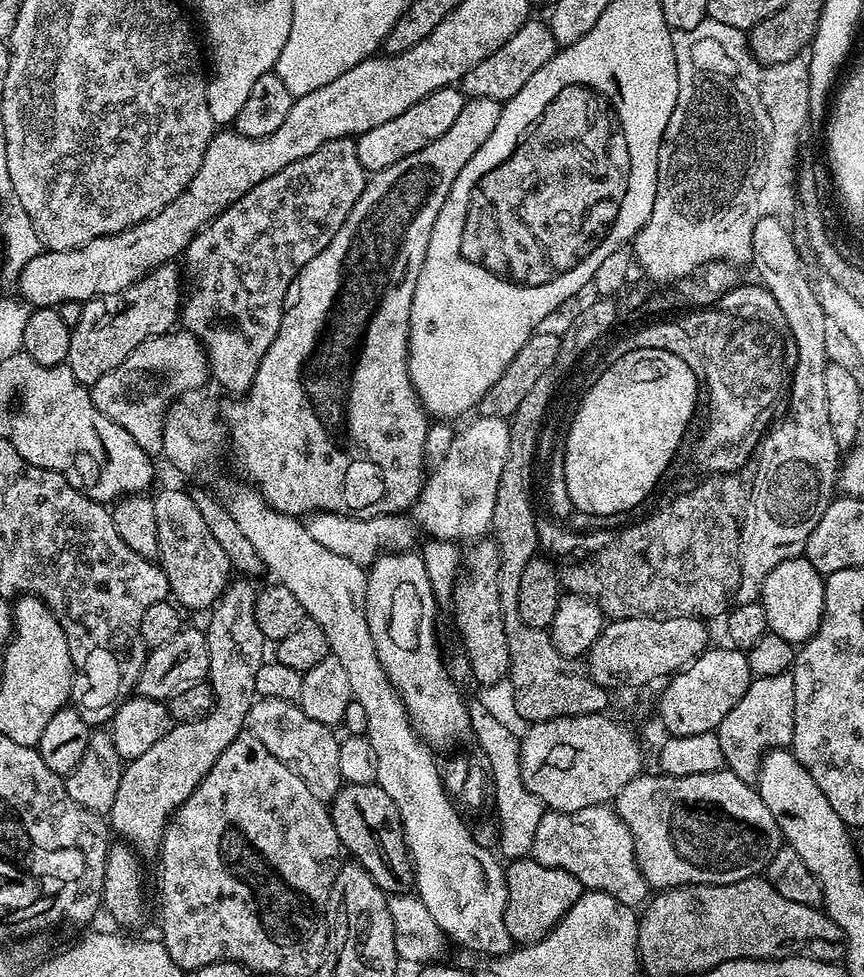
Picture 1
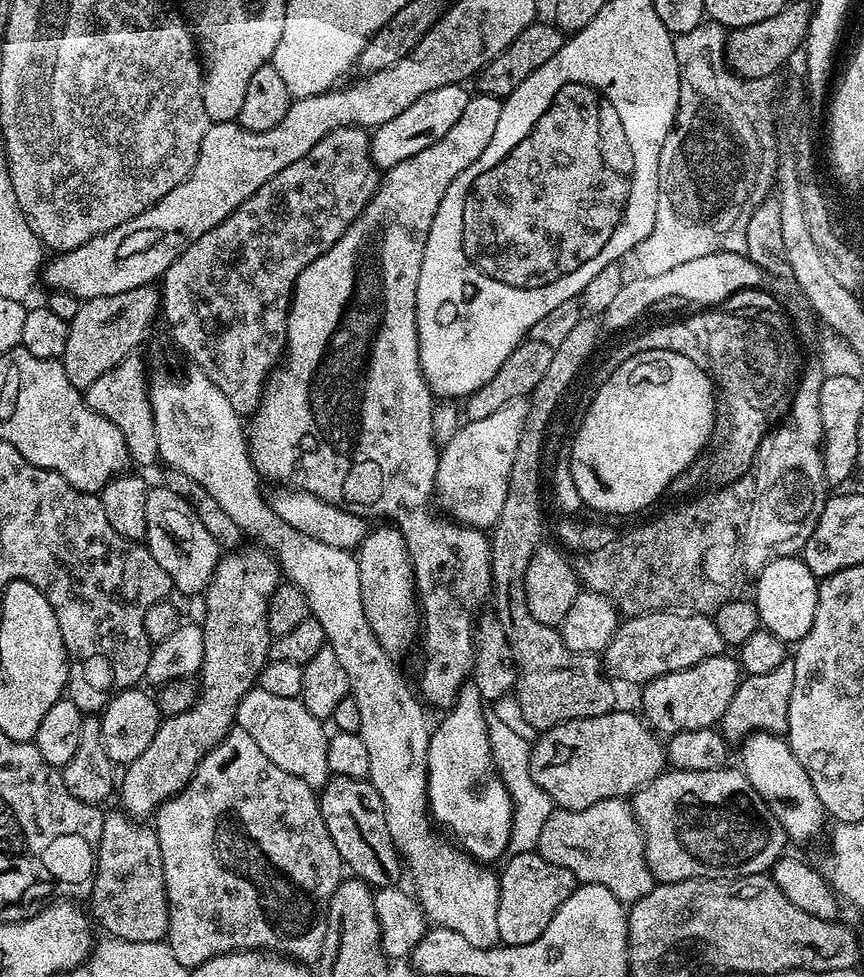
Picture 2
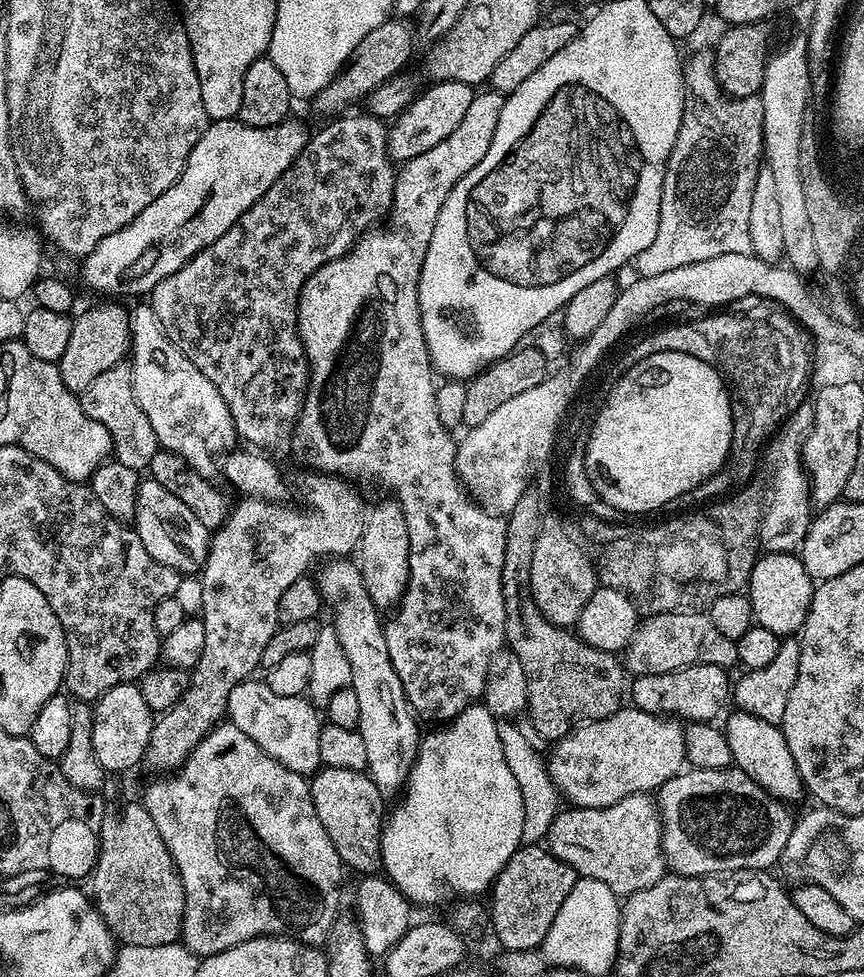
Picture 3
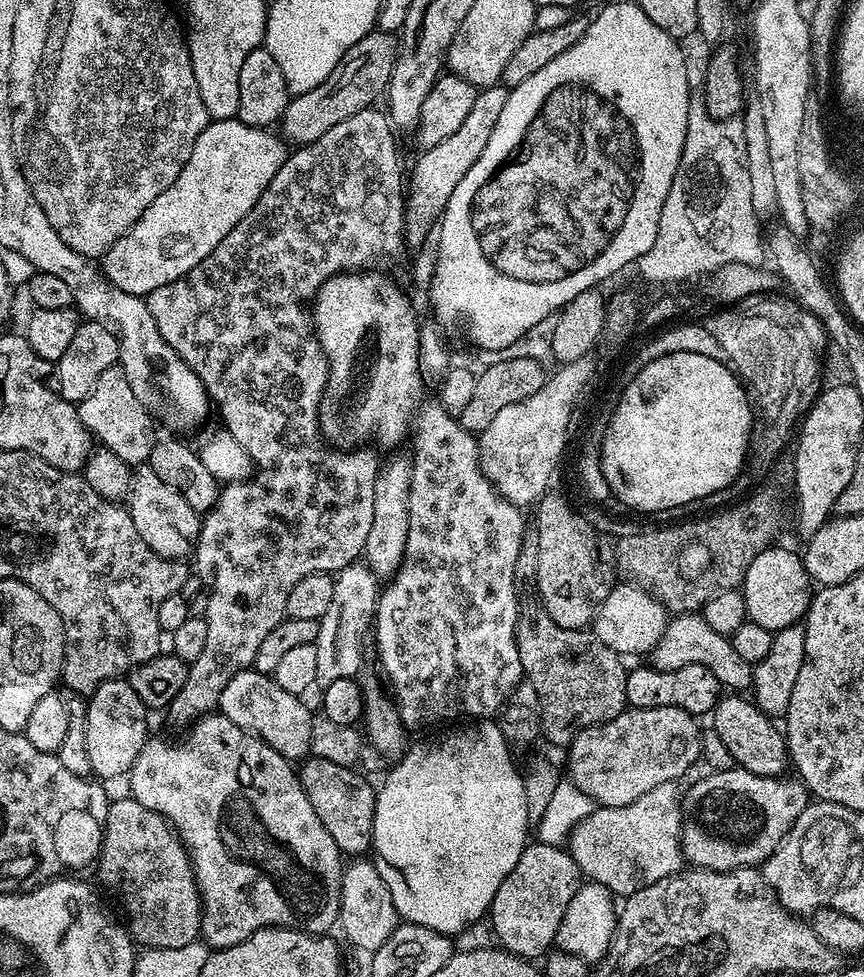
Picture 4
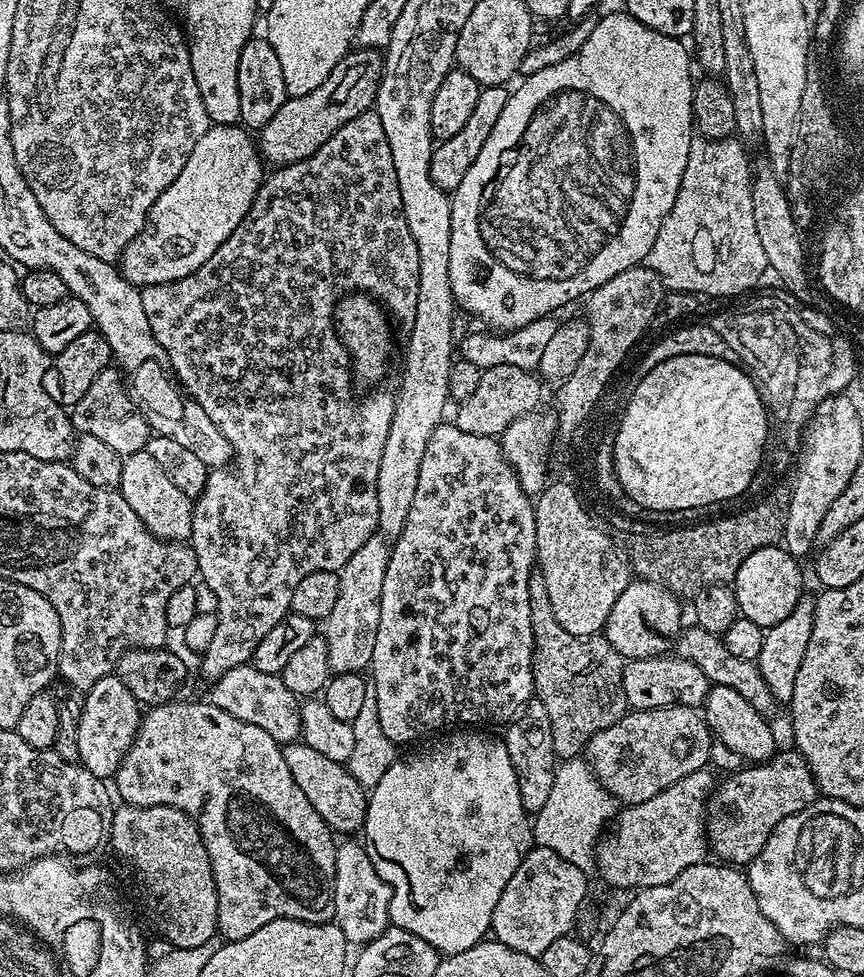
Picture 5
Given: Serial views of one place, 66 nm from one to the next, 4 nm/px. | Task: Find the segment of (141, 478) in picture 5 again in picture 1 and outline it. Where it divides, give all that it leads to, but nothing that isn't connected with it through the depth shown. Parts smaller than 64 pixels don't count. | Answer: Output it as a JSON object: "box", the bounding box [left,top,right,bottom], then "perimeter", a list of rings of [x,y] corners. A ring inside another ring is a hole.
{"box":[154,488,234,610],"perimeter":[[[168,488],[165,492],[155,493],[154,518],[158,518],[158,560],[168,579],[171,599],[184,610],[211,609],[228,587],[234,569],[214,534],[210,534],[198,506],[194,506],[187,491]]]}

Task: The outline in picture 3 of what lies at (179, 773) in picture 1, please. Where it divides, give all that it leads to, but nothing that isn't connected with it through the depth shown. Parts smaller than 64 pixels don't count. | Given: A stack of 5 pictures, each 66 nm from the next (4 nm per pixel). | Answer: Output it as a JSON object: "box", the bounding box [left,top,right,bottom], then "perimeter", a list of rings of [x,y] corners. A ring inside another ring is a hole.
{"box":[144,470,366,770],"perimeter":[[[315,470],[307,473],[300,480],[300,492],[304,495],[304,500],[308,503],[308,508],[291,508],[291,503],[272,503],[270,501],[244,498],[241,504],[231,509],[228,516],[224,520],[222,527],[215,529],[211,533],[208,542],[208,553],[206,554],[206,562],[204,567],[198,573],[200,579],[200,612],[199,615],[204,621],[204,629],[206,630],[206,642],[202,642],[202,654],[198,658],[198,662],[190,670],[188,678],[188,688],[182,694],[182,698],[178,698],[178,702],[174,702],[174,706],[170,706],[170,710],[159,713],[155,717],[152,725],[152,733],[150,734],[150,742],[148,749],[144,755],[147,763],[152,763],[156,768],[164,768],[160,770],[175,770],[184,765],[190,753],[196,749],[198,742],[202,742],[202,738],[206,738],[206,734],[211,732],[217,724],[221,723],[228,715],[228,703],[230,702],[230,690],[234,690],[234,686],[238,686],[244,680],[249,679],[253,675],[252,671],[260,668],[260,659],[262,658],[262,650],[266,650],[266,642],[270,642],[270,638],[275,634],[280,619],[278,618],[278,598],[282,598],[282,593],[286,591],[296,579],[300,576],[308,576],[311,568],[315,569],[321,562],[327,561],[329,558],[344,558],[349,554],[355,553],[360,546],[360,539],[364,533],[364,517],[366,515],[366,503],[360,497],[360,492],[355,483],[349,482],[343,476],[329,476]]]}

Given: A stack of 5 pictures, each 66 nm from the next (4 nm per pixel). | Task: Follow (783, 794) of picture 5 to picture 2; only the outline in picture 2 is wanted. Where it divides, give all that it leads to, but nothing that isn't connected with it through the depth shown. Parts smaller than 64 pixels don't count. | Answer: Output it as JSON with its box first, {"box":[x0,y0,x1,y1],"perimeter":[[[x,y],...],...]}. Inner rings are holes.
{"box":[630,766,786,884],"perimeter":[[[736,766],[685,772],[665,770],[635,792],[630,807],[644,835],[644,853],[652,877],[661,884],[758,876],[771,870],[786,852],[786,837],[778,818],[770,814],[758,790],[754,790],[748,777]]]}

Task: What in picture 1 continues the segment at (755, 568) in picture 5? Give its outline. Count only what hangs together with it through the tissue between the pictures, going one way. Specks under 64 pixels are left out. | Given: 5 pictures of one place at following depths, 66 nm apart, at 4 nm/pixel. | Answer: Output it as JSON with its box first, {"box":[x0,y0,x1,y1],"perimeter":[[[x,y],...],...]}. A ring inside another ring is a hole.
{"box":[759,558,825,646],"perimeter":[[[803,558],[778,562],[770,574],[766,574],[766,582],[760,591],[759,603],[766,610],[768,631],[778,634],[778,638],[786,638],[794,646],[799,646],[811,638],[818,630],[820,619],[824,613],[825,577],[810,562]]]}

